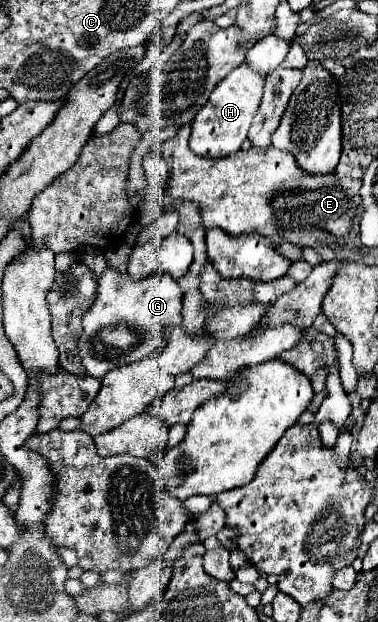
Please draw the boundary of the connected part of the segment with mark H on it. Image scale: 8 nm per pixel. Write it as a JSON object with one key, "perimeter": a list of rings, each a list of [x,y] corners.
{"perimeter":[[[242,63],[234,71],[230,71],[222,81],[216,83],[208,103],[196,113],[192,123],[192,135],[190,135],[190,149],[198,157],[206,159],[222,159],[228,155],[234,155],[240,151],[240,145],[244,143],[252,117],[256,115],[262,99],[266,75],[260,71],[254,71],[248,67],[248,63]]]}

